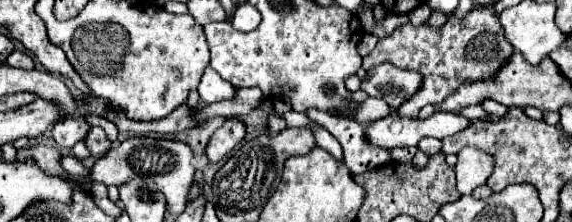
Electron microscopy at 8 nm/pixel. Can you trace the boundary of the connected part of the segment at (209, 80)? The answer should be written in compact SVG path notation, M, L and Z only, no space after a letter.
M207 68L203 78L201 78L201 84L199 84L199 96L203 102L219 102L219 100L225 100L225 98L231 98L235 94L235 88L221 80L219 74L215 74L215 70Z

